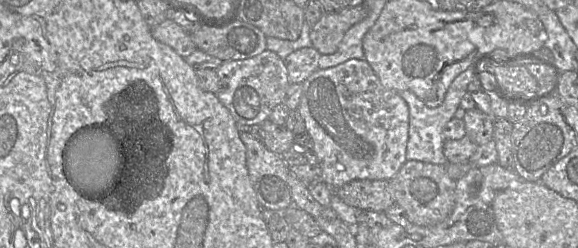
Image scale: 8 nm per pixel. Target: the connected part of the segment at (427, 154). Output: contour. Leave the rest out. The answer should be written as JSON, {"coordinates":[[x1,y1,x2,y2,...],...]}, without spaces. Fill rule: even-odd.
{"coordinates":[[478,61,454,78,445,94,443,102,434,108,428,107,412,91,397,91,397,93,405,100,409,108,409,130,406,147,407,160,447,165,448,160,443,152,445,142,443,129,448,121,454,117,458,107,460,107,460,101,463,95,467,92,467,86,474,79,474,72,478,72,478,76,483,73,483,67,480,67]]}

